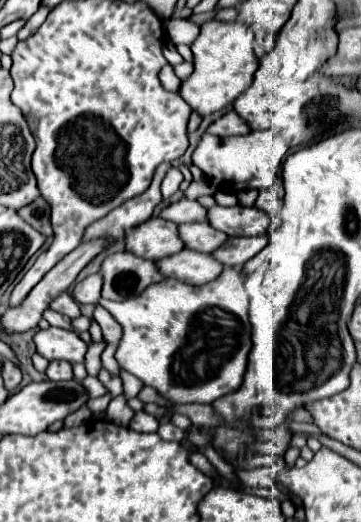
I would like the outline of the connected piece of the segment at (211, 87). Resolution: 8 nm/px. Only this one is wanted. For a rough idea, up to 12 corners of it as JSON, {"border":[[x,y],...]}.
{"border":[[204,23],[180,85],[192,113],[232,105],[258,59],[242,23]]}

